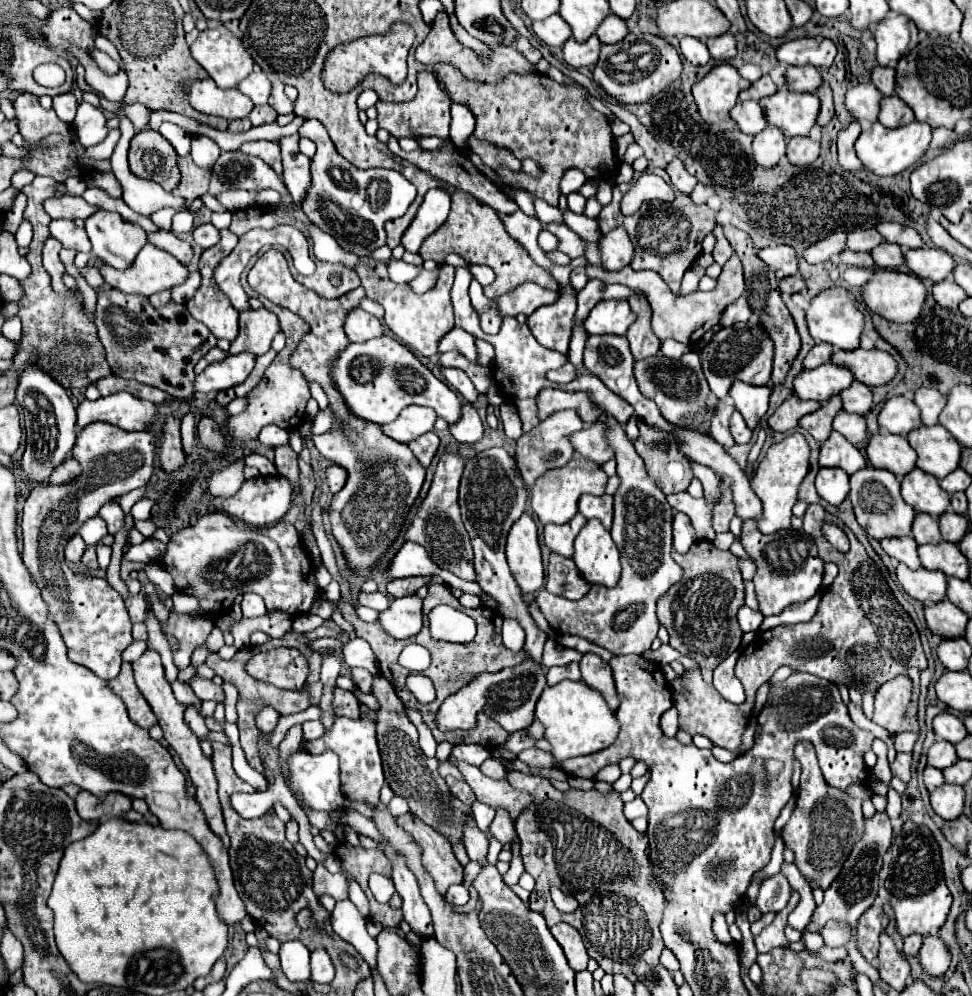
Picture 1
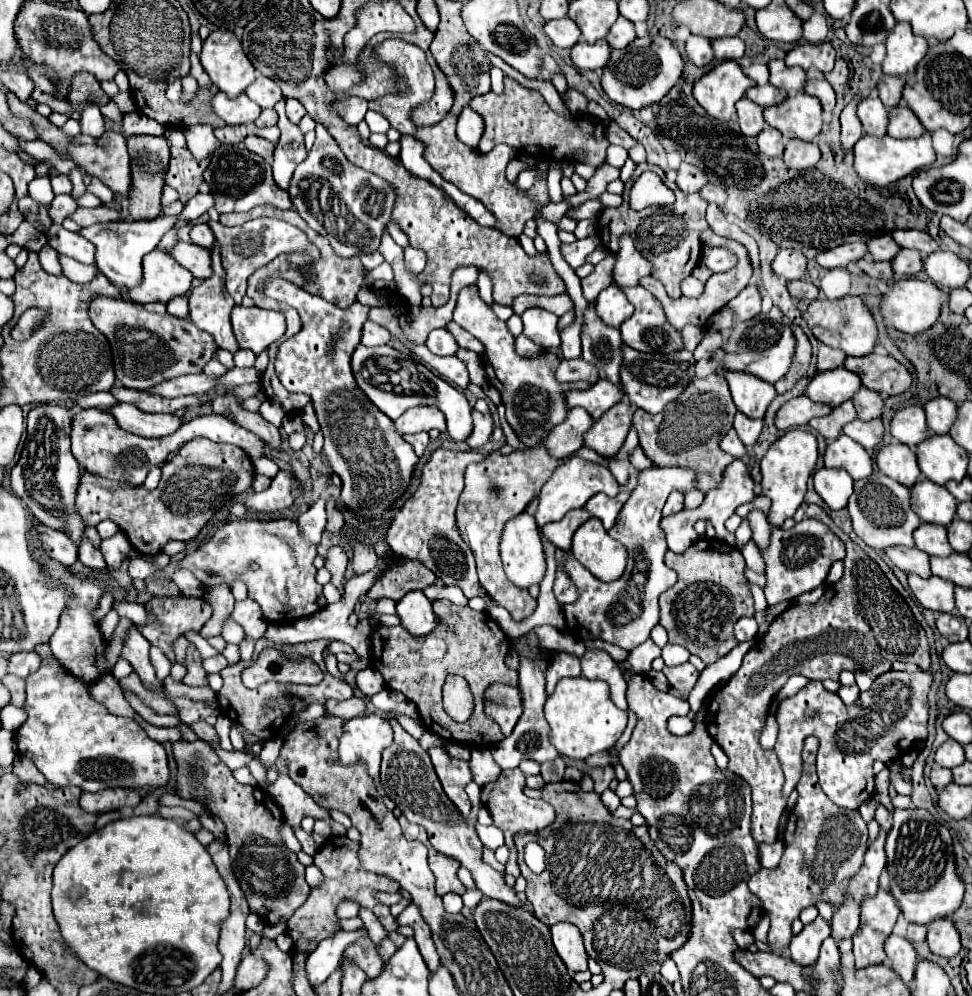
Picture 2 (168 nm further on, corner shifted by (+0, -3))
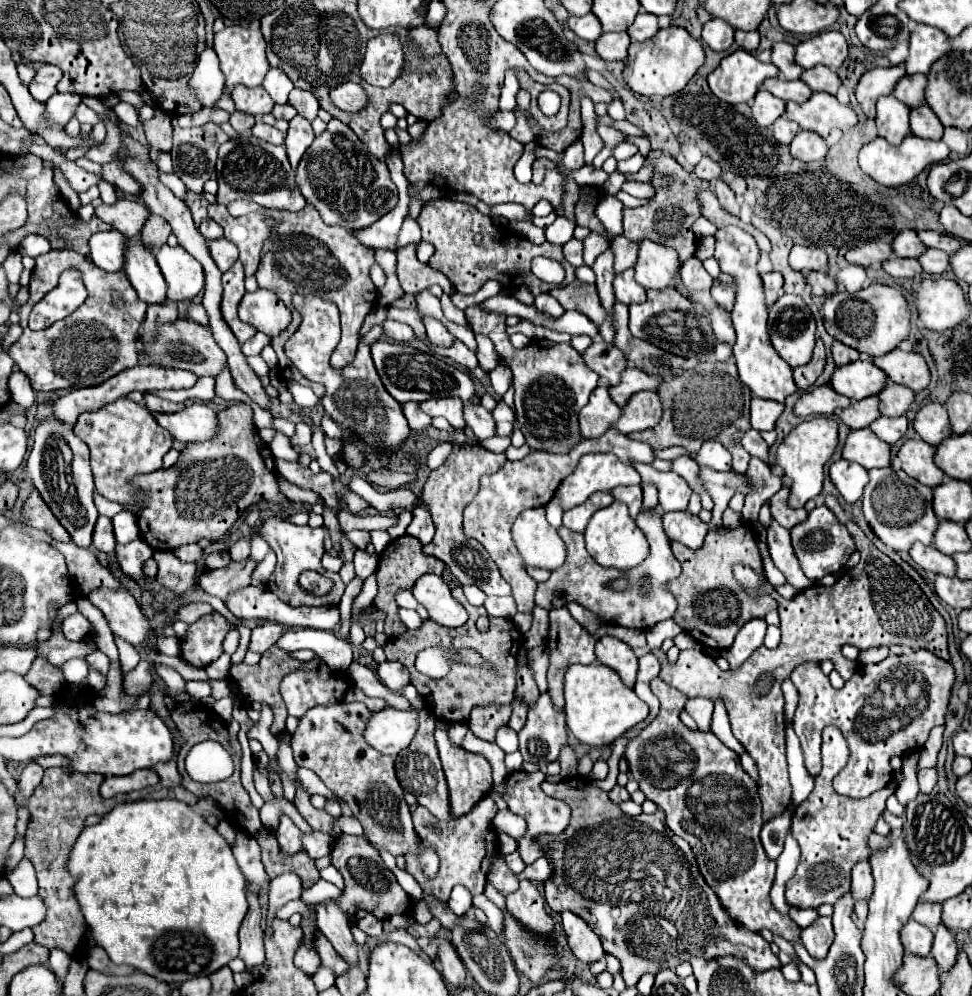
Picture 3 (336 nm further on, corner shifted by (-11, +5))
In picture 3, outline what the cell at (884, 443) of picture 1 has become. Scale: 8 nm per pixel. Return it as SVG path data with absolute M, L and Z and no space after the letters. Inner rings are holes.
M921 438L907 440L899 450L903 470L921 484L931 488L939 486L945 480L945 474L935 466L933 456L935 456L935 446L927 444Z

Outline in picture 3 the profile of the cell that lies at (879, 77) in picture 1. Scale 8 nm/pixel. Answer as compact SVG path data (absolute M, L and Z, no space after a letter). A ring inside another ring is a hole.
M913 74L913 76L903 76L893 90L893 96L901 100L909 108L917 108L925 104L925 88L927 88L927 76Z

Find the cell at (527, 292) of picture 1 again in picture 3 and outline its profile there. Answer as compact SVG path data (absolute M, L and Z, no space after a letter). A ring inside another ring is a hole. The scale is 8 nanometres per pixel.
M575 280L569 286L553 288L553 296L561 302L561 306L565 310L577 310L577 312L589 316L597 326L601 326L607 316L605 314L607 310L601 306L597 288L593 284L585 284L585 282Z

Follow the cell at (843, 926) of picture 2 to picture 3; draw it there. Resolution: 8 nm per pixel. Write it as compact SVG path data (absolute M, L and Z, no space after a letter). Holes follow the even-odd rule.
M861 860L853 866L853 882L851 882L851 890L857 900L869 900L871 892L873 892L873 876L871 876L871 864L869 860Z

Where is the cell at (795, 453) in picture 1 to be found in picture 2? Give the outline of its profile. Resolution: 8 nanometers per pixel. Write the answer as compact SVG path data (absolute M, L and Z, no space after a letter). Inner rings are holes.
M790 430L782 438L778 438L766 452L766 456L760 462L760 472L762 472L762 490L760 494L772 500L770 512L768 512L768 522L776 528L784 524L786 518L792 518L798 506L804 500L806 494L806 484L810 478L810 472L818 460L818 446L816 438L806 432L806 430Z

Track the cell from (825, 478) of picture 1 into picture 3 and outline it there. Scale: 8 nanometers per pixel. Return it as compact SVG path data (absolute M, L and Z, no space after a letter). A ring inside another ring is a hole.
M849 460L833 462L829 468L829 476L849 504L855 504L863 496L863 488L869 482L867 470Z

